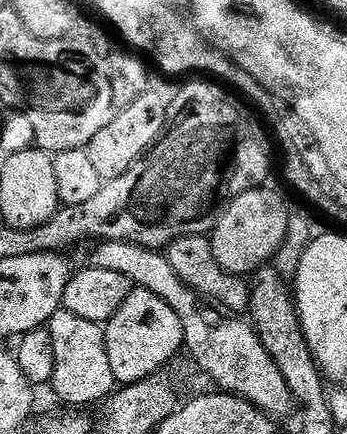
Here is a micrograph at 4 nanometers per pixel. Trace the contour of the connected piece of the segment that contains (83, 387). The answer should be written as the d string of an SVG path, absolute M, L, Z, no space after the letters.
M64 308L49 320L47 328L55 343L57 367L51 389L57 392L58 399L69 405L93 405L96 401L104 402L112 397L119 382L115 371L111 369L111 355L105 342L104 328Z

